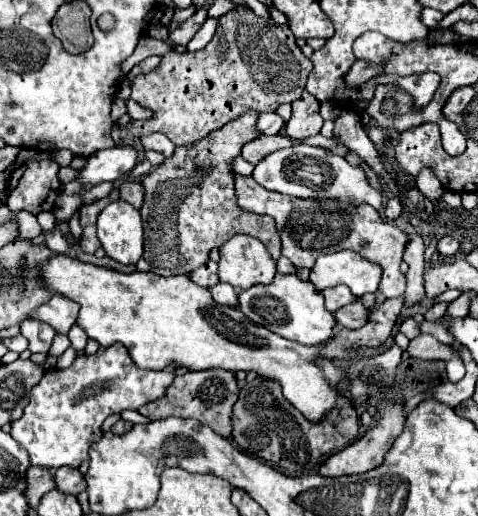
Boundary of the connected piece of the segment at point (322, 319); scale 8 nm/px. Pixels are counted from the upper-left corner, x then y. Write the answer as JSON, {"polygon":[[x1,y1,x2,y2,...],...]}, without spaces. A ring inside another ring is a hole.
{"polygon":[[276,273,274,281,268,285,252,285,238,293,238,307,240,311,252,319,254,323,282,335,286,339,294,339,304,345,318,345,332,337,334,317,324,307,324,299,310,281,302,281,298,275,284,275]]}

